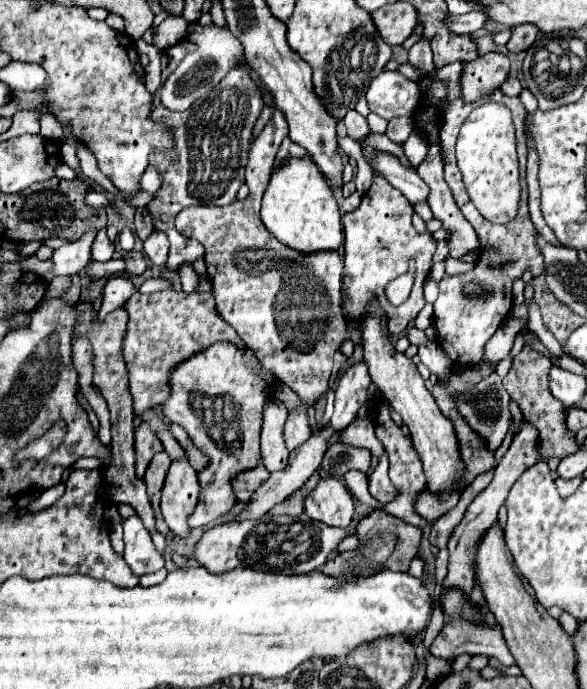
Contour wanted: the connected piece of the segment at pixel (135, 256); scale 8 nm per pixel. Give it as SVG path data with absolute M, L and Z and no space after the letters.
M129 251L125 255L125 261L127 261L127 267L125 267L125 273L129 275L141 275L145 269L147 269L147 259L143 253L139 251Z

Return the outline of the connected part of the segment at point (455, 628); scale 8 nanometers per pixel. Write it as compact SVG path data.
M464 619L447 621L429 651L437 657L457 657L463 653L471 653L497 657L503 665L515 663L499 627L481 629L474 621Z

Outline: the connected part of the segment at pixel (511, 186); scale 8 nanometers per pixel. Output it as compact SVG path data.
M499 103L477 107L461 127L457 139L457 165L463 173L465 189L475 207L491 223L509 223L517 217L520 205L520 173L516 135L511 111Z

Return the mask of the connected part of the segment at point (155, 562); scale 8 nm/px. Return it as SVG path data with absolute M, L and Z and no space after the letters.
M131 515L123 521L125 529L125 553L123 559L131 567L131 571L141 577L145 573L159 571L163 567L163 557L157 553L151 533L145 529L139 515Z

